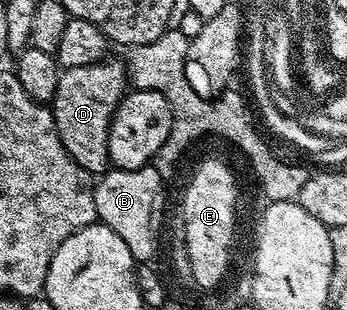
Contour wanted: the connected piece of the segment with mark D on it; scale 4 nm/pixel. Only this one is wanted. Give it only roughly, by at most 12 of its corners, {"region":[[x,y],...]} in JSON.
{"region":[[110,60],[65,68],[50,105],[65,150],[109,168],[128,85]]}

